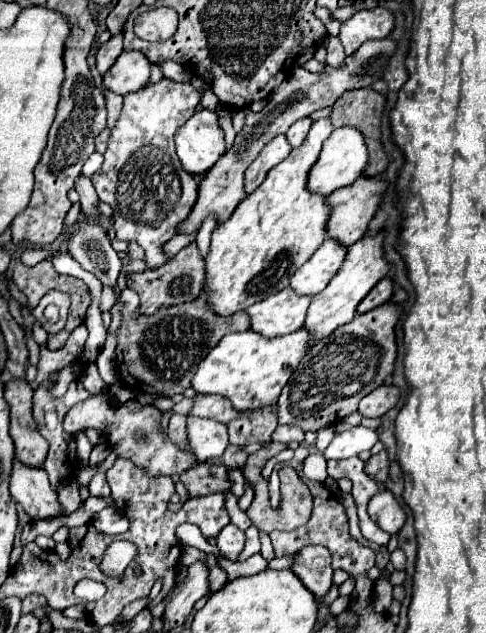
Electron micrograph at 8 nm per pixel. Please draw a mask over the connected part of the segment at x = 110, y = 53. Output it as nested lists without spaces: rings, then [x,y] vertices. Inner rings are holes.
[[[123,34],[111,36],[109,42],[99,44],[97,52],[95,52],[95,60],[97,60],[97,70],[103,74],[105,70],[109,70],[109,66],[113,66],[113,62],[117,60],[117,56],[123,52]]]

